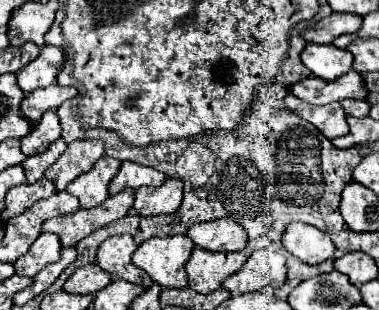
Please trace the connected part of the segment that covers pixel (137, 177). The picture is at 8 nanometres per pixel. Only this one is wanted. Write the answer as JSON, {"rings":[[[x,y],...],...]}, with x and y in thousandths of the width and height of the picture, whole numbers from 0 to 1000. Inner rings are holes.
{"rings":[[[325,519],[309,571],[288,590],[288,629],[309,629],[325,610],[367,610],[377,597],[420,603],[425,590],[435,590],[435,577],[441,571],[404,539],[361,532],[351,519]]]}

